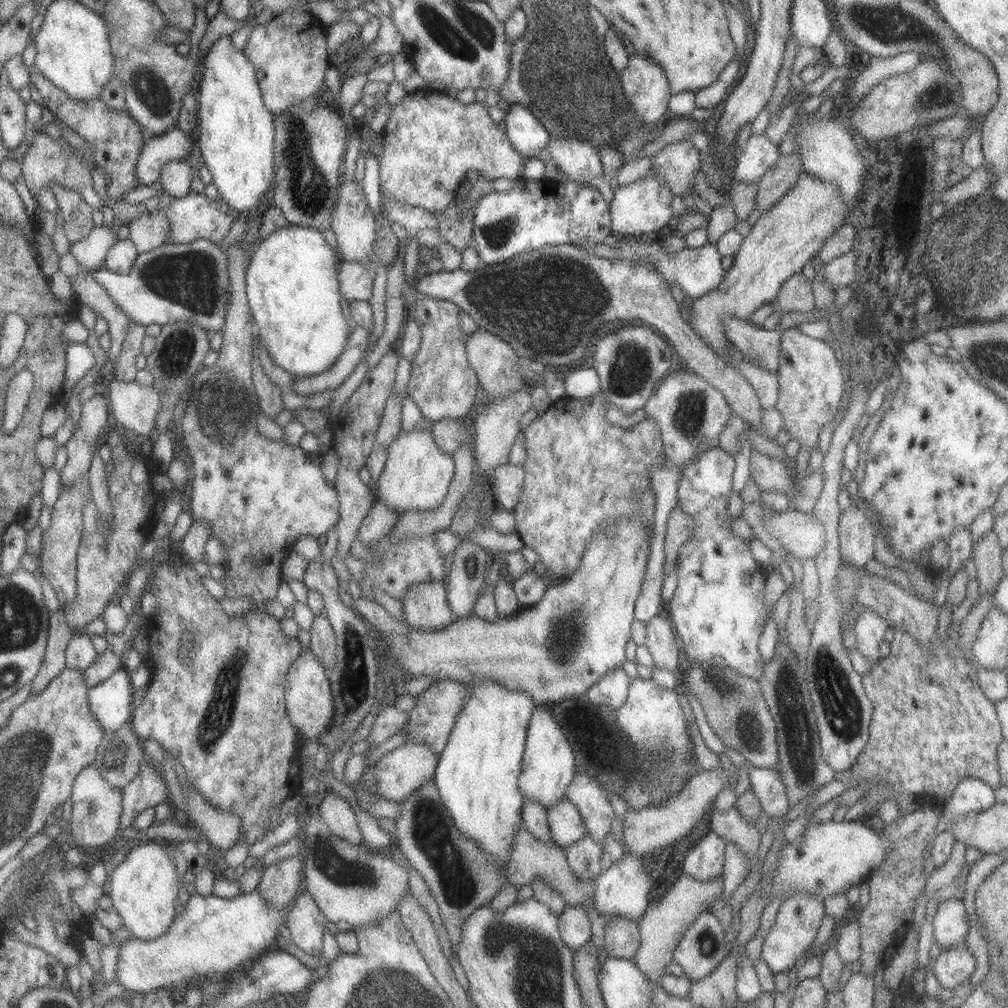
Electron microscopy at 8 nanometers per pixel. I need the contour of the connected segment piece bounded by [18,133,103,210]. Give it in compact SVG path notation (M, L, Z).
M43 133L36 134L23 154L20 166L21 177L24 178L25 186L31 196L34 196L43 186L51 186L51 183L63 187L68 191L79 193L79 197L92 208L101 210L103 201L93 190L91 184L90 170L92 166L87 166L81 158L81 154L71 148L62 138L53 140Z

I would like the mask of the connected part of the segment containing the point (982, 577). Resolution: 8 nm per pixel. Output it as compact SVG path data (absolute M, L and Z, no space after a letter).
M992 530L972 546L969 559L972 560L976 568L975 582L979 583L979 595L975 603L983 595L987 595L987 593L993 594L995 587L997 587L1002 575L1001 554L1001 547L999 547L997 538Z

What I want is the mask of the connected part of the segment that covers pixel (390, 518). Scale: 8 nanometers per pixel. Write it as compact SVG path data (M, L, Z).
M374 502L359 524L356 531L357 540L369 546L370 543L383 539L395 525L399 516L396 513L387 509L386 505Z

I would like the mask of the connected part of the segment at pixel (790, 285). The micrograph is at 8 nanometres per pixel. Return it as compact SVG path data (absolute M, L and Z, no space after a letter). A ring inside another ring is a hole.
M801 273L787 278L777 290L773 300L775 307L783 313L807 314L814 306L811 283Z

